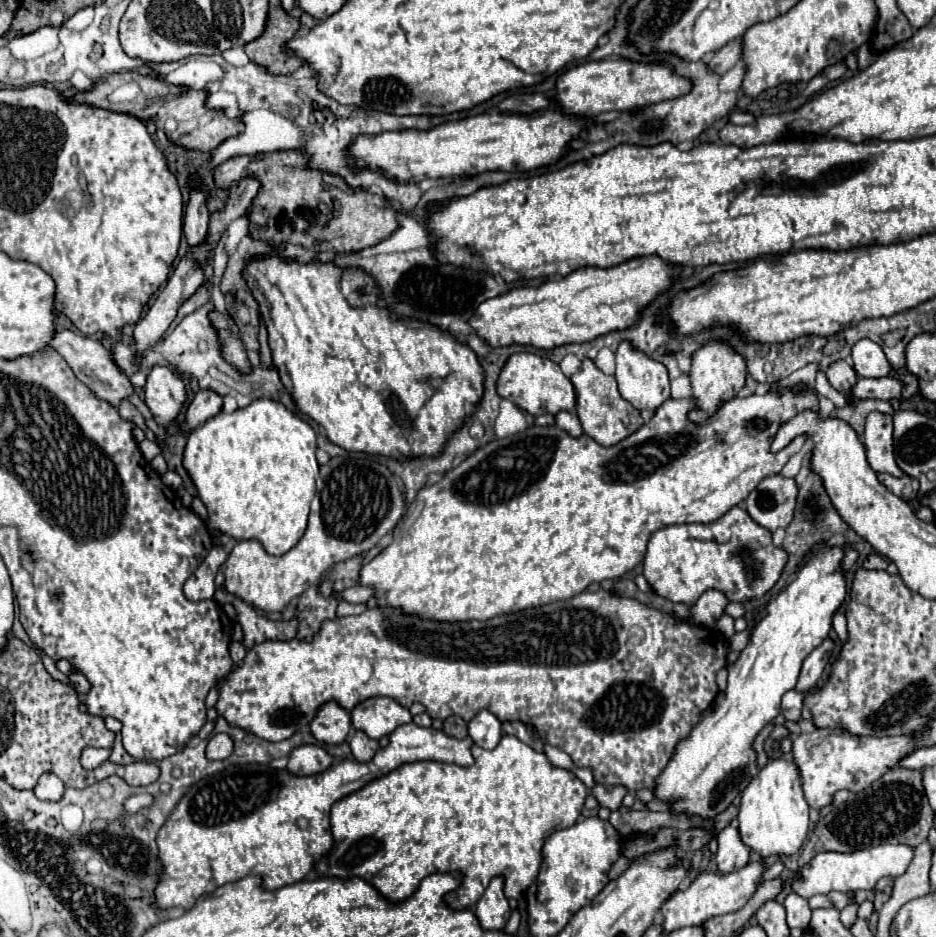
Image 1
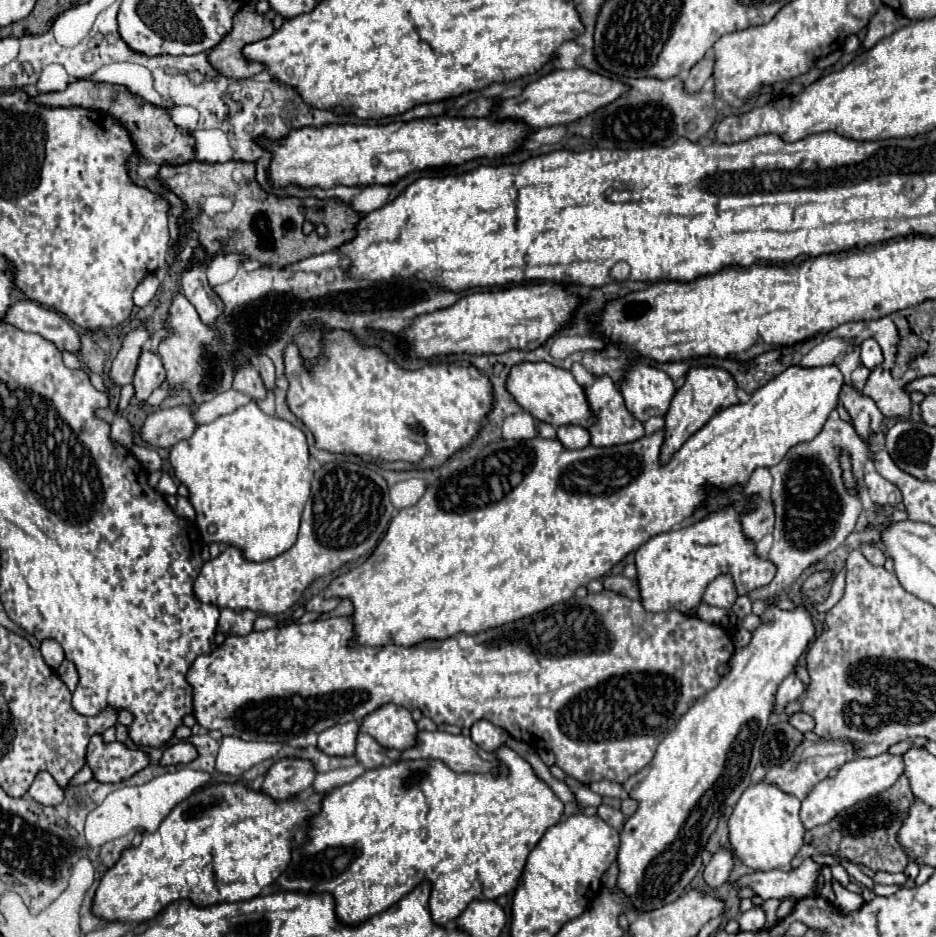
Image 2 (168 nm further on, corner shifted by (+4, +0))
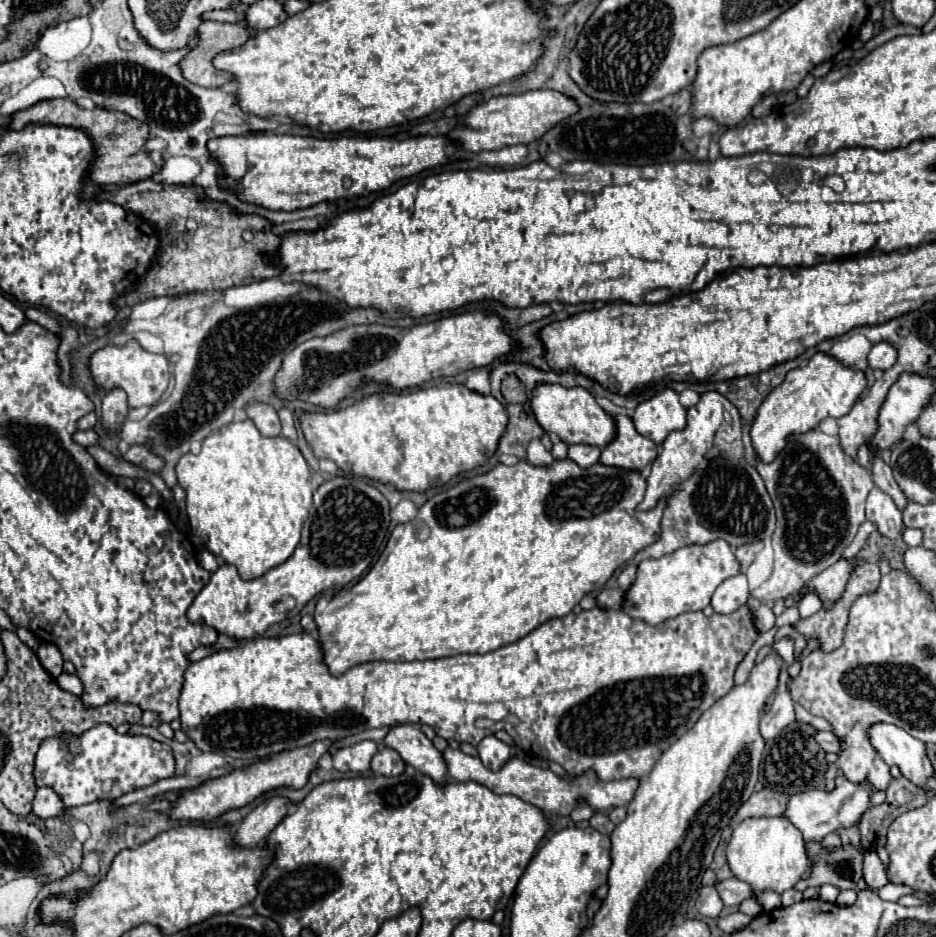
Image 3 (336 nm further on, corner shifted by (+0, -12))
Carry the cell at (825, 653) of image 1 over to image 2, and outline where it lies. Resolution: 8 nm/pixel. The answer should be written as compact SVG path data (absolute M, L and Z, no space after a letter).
M795 674L787 676L787 678L779 684L779 688L777 688L777 692L775 692L773 714L781 714L781 712L787 708L789 702L793 702L793 700L801 700L803 692L805 692L803 682L801 682Z

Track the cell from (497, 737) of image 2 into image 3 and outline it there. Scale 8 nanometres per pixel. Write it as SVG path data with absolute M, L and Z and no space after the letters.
M485 736L477 744L477 752L479 752L481 762L493 770L501 768L501 764L505 764L513 756L513 748L509 748L505 742L501 742L495 736Z

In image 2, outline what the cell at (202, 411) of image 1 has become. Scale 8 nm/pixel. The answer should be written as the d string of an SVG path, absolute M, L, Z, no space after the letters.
M175 406L149 414L141 428L141 440L157 448L171 448L189 438L193 430L195 420L191 410L187 406Z

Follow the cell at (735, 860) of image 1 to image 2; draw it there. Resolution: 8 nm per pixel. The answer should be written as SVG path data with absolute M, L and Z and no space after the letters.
M727 848L719 850L717 854L713 854L711 862L705 866L705 872L703 872L705 884L709 888L719 888L721 884L725 884L729 880L731 868L733 868L733 854L731 854L731 850L727 850Z

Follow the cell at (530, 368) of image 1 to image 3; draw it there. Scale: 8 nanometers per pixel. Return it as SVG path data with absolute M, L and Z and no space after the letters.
M537 384L531 394L531 410L535 414L537 424L545 432L557 434L565 444L591 444L603 448L615 436L613 418L605 410L601 410L593 394L581 386L565 388L561 384Z

